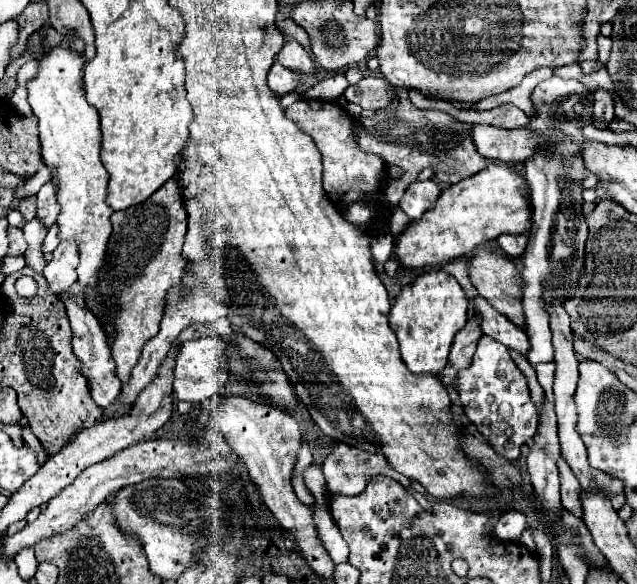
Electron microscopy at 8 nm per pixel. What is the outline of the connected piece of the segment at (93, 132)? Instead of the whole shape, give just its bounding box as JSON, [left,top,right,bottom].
[26,43,112,299]

